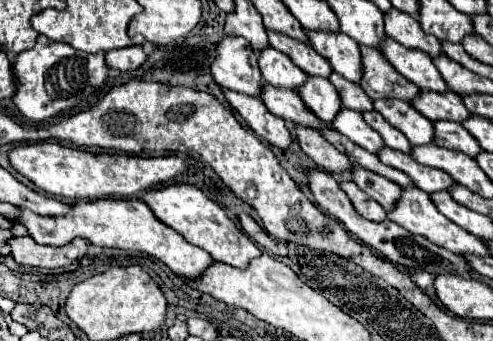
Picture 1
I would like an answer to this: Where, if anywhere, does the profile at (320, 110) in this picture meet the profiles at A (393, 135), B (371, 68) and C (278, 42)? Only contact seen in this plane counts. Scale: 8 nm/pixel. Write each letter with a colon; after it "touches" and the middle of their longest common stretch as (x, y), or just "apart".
A: apart
B: apart
C: touches (319, 76)

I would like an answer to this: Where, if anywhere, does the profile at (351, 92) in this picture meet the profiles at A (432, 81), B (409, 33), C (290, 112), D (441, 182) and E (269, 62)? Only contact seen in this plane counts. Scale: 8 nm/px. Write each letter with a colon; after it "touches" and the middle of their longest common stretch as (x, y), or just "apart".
A: apart
B: apart
C: apart
D: apart
E: apart

